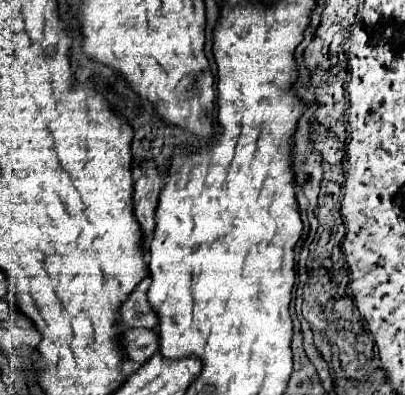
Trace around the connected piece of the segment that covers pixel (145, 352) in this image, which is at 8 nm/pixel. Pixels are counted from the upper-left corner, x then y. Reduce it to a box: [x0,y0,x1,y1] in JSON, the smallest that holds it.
[121,329,159,363]

